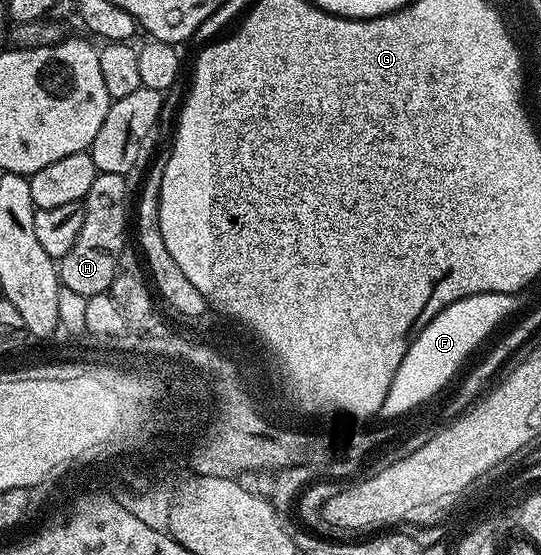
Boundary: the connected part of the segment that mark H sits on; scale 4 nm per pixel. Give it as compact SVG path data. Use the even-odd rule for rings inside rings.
M97 173L94 184L90 184L90 192L82 203L84 219L82 229L78 231L78 240L74 240L66 256L58 259L63 289L78 292L78 296L86 299L109 293L118 268L119 254L126 247L124 237L130 234L128 181L122 174Z

